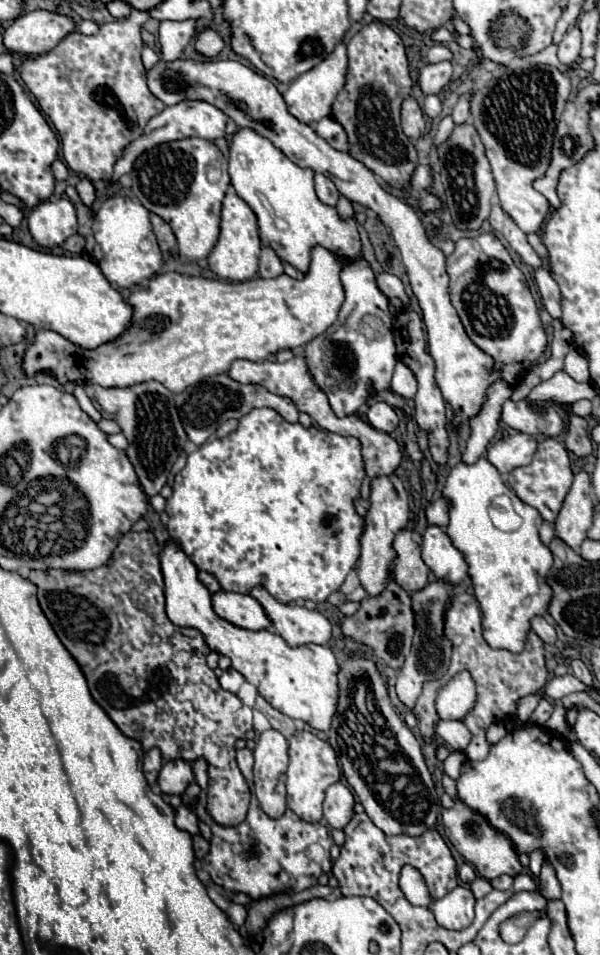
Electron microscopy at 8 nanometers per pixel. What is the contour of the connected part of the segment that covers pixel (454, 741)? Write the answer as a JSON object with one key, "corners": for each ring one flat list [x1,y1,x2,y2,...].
{"corners":[[439,720,435,724,435,734,441,740,445,740,453,750,465,750,469,740,471,740,471,734,469,734,469,730,463,722,443,722,443,720]]}

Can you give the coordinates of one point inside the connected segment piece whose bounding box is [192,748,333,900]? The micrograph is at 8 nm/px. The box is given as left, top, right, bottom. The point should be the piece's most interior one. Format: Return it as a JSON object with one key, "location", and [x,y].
{"location":[245,859]}

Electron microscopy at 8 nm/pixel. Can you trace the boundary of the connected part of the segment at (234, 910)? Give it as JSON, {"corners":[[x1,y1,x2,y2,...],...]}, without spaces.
{"corners":[[229,904,229,912,227,912,227,916,231,918,231,922,235,924,235,926,241,926,243,922,245,922,245,908,243,906,239,906,239,904]]}

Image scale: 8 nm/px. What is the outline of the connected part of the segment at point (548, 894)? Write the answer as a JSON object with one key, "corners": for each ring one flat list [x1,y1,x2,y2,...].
{"corners":[[547,858,543,860,543,868,541,868,541,874,539,874,539,892,549,900,561,896,559,880,557,880,555,870,553,870,553,866,551,866,551,862]]}

